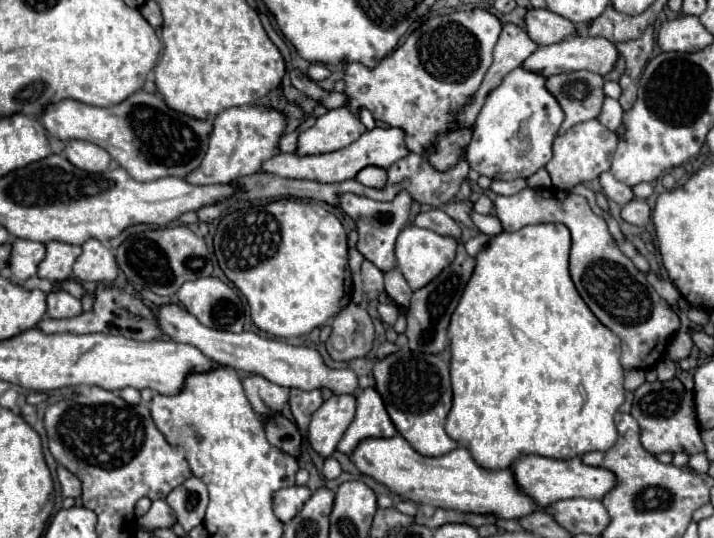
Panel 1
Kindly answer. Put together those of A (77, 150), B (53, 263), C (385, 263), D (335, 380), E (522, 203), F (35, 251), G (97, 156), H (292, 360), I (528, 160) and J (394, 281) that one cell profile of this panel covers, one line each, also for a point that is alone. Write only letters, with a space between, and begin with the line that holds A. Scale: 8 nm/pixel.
A G
B
C
D H
E
F
I
J

